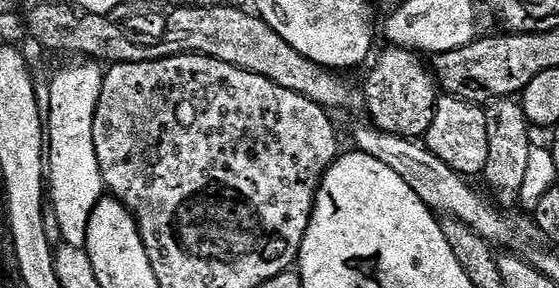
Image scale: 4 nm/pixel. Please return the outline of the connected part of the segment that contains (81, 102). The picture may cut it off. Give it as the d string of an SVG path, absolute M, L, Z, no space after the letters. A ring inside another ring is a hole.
M93 61L81 62L66 67L53 78L46 99L48 206L56 216L56 229L66 240L85 239L92 208L104 194L92 124L105 73Z

